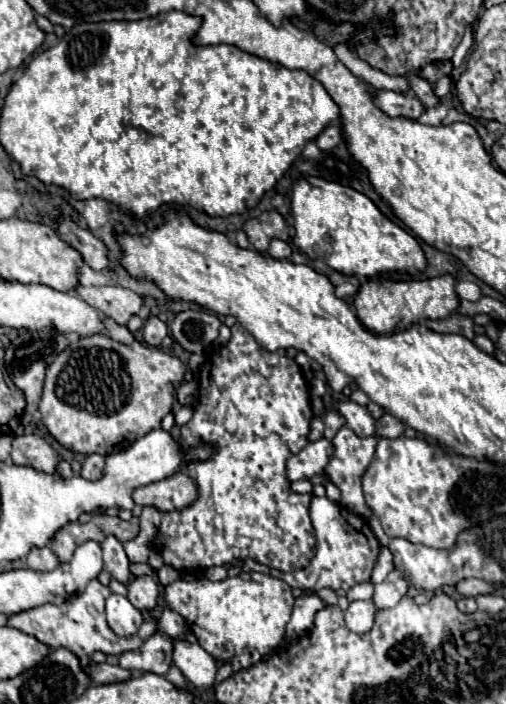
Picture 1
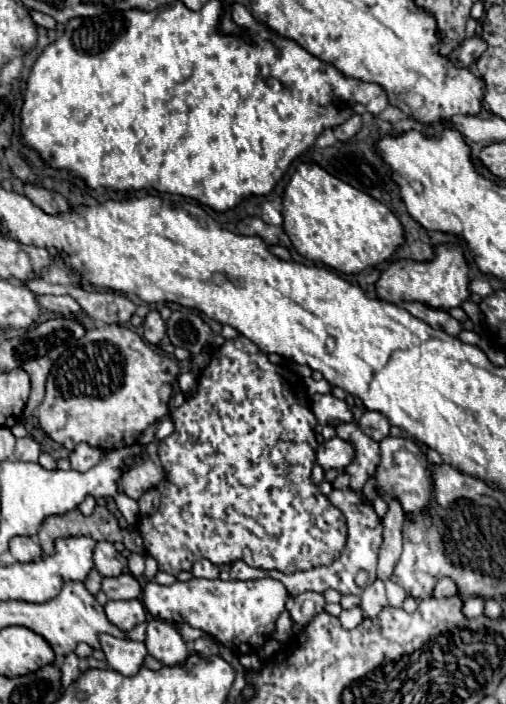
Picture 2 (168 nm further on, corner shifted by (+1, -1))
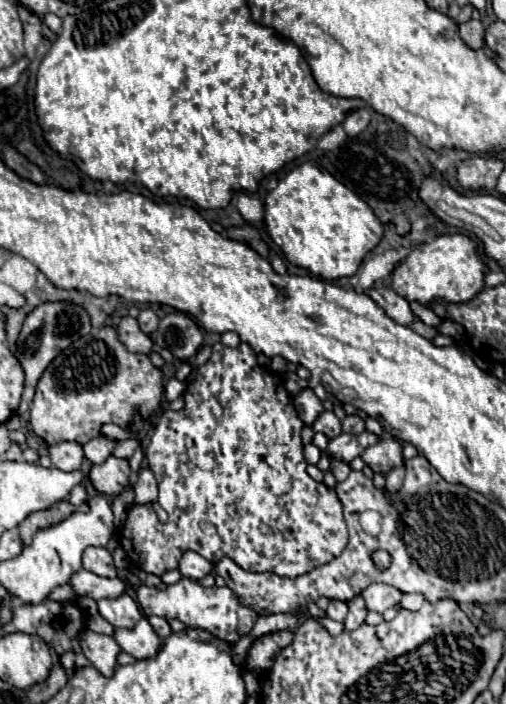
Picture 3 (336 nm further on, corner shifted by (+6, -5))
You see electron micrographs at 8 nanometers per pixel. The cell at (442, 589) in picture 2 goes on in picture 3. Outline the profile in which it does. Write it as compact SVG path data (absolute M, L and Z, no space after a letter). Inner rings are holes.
M413 593L413 595L403 595L401 601L399 601L399 607L409 609L409 611L419 611L421 605L423 605L423 601L425 601L425 599L423 599L421 595L417 595L417 593Z

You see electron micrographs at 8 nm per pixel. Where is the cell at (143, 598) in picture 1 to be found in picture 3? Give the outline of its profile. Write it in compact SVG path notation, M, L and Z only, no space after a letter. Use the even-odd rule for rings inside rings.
M79 569L75 575L71 575L69 585L73 587L75 593L79 593L79 597L91 597L95 601L105 599L105 597L113 599L125 591L125 583L121 579L99 577L99 575L93 575L91 571L85 571L85 569Z

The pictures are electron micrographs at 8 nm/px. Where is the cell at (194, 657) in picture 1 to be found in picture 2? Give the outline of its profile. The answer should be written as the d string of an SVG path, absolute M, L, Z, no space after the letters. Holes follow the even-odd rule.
M160 619L148 621L146 647L152 657L156 657L158 661L162 661L168 667L182 665L192 655L182 635L170 623L160 621Z

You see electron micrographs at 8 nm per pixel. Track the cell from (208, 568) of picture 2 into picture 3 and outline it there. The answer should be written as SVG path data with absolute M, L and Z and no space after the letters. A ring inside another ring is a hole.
M185 551L185 555L179 559L179 573L183 577L203 579L211 571L213 571L213 565L195 551Z

